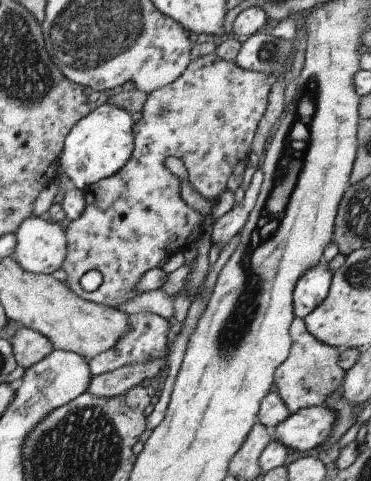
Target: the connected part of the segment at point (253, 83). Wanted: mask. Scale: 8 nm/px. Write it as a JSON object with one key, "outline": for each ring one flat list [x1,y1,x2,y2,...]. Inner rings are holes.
{"outline":[[215,52,211,54,206,54,197,58,192,58,187,64,187,68,183,71,183,74,176,78,173,82,170,82,164,87,158,88,153,92,149,92,146,96,144,105,142,106,141,118,137,122,134,122,132,130,132,139,133,139,133,148,131,156,127,159,127,162,119,168,114,175,108,176,104,179,99,179,97,182,90,184,87,187,82,188,82,193,85,197,85,208,83,212,75,219,67,224,67,227,64,228,64,238,66,240,66,253,60,268,65,271,66,274,66,284,69,288,82,299,93,301,94,303,104,304,108,307,115,307,121,304,123,301,129,300,129,298,138,295,140,293,135,293,133,287,135,283,139,280,140,276,150,268,157,266,157,263,161,258,169,256,175,251,182,251,187,246,187,240,185,237,192,228,198,227,198,234,200,230,199,221,201,216,198,211,194,211,185,205,185,202,181,199,179,195,179,181,176,176,174,176,169,169,163,165,164,158,167,156,175,156,183,162,183,166,186,168,188,181,191,186,201,195,203,198,214,198,214,201,218,196,226,189,225,182,231,174,233,167,239,160,244,158,247,154,251,156,250,151,250,142,253,138,253,132,255,132,255,127,257,122,265,110,265,104,267,102,267,93,269,92,270,82,268,81,268,74,265,71,252,71,247,69,242,69,240,66,237,66,234,61,226,61,221,57,218,57],[88,270,97,270,102,276,102,282,96,288,96,290,91,292,86,292,81,289,79,285,79,277,82,274,85,274]]}

